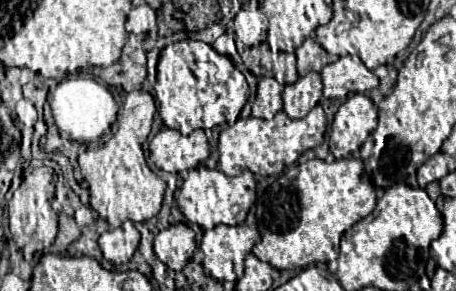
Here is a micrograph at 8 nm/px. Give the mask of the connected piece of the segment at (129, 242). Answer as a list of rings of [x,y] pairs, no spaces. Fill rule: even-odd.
[[[126,220],[122,226],[104,232],[98,244],[106,260],[110,260],[112,264],[126,264],[140,244],[140,232],[130,220]]]

